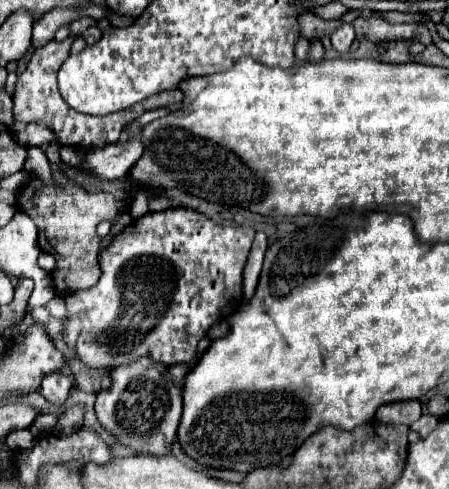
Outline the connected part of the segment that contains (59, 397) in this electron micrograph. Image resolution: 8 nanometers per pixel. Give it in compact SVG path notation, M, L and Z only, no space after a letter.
M59 372L47 374L41 382L41 394L45 396L47 402L55 406L61 406L67 400L69 390L71 390L71 380Z

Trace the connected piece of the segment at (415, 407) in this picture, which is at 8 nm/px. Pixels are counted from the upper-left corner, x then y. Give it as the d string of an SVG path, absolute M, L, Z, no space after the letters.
M415 400L385 404L375 414L377 422L383 422L383 424L405 424L405 426L413 424L415 420L419 420L419 416L421 416L421 404L415 402Z

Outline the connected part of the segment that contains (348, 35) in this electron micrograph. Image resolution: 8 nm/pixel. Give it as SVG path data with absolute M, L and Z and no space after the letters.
M343 24L333 36L331 36L331 42L333 42L333 48L337 52L349 52L349 44L351 40L355 38L355 30L351 24Z

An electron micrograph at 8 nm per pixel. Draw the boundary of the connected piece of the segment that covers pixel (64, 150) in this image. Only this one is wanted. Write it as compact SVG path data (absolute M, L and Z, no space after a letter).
M61 146L59 154L61 154L61 160L71 164L71 166L77 166L81 162L81 154L75 148L71 148L71 146Z

